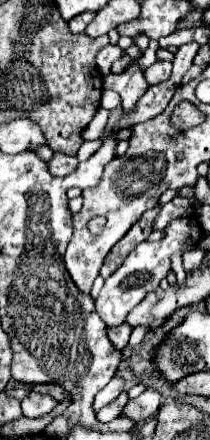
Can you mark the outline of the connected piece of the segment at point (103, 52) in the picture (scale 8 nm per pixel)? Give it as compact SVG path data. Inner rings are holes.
M101 48L99 54L97 54L97 60L95 60L99 72L101 72L103 76L111 74L113 62L117 62L121 56L123 56L123 50L107 50L107 48Z

